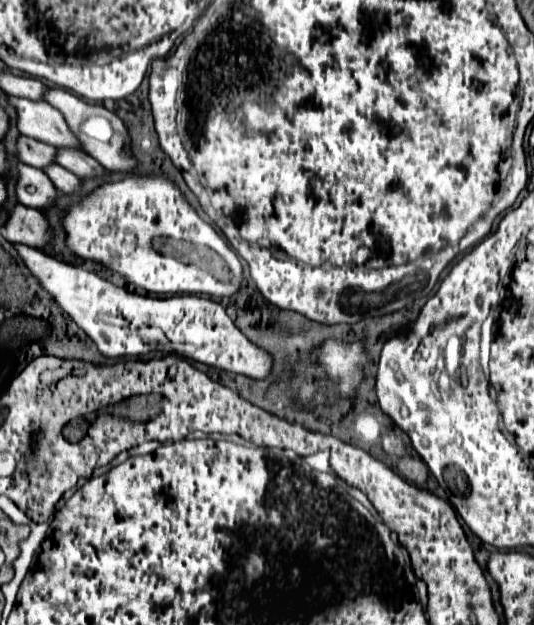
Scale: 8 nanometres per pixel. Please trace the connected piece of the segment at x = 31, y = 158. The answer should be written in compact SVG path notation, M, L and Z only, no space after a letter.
M19 136L17 150L19 150L19 160L33 168L43 170L47 164L55 164L55 148L39 140L33 140L29 136Z

